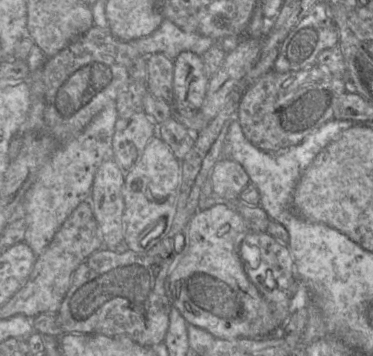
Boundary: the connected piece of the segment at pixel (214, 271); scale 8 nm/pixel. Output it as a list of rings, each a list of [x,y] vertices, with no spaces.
[[[231,202],[198,210],[185,227],[185,247],[168,275],[173,306],[189,324],[207,330],[215,338],[226,340],[262,338],[280,331],[280,322],[273,319],[273,306],[251,282],[242,263],[241,246],[246,233],[250,230],[245,225],[245,220]]]

